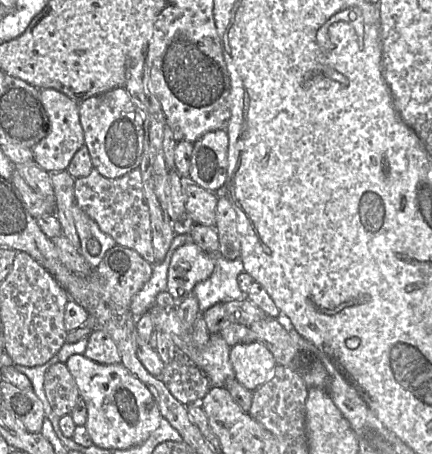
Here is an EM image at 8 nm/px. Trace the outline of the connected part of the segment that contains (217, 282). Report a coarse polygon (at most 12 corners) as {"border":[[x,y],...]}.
{"border":[[216,256],[210,277],[193,289],[199,312],[246,300],[237,280],[244,265]]}

